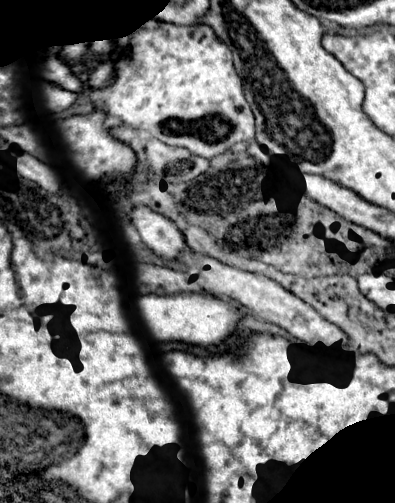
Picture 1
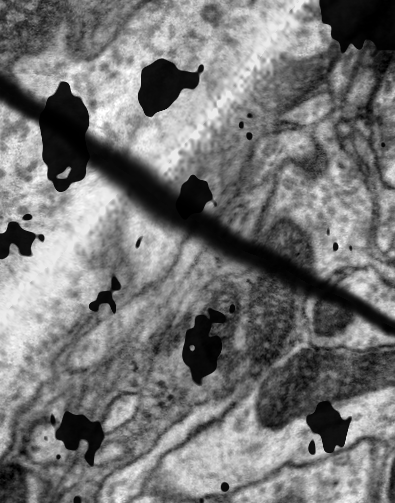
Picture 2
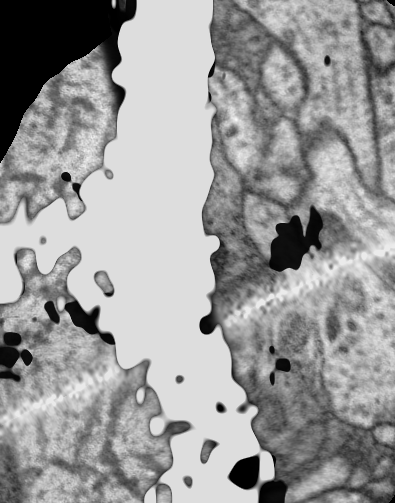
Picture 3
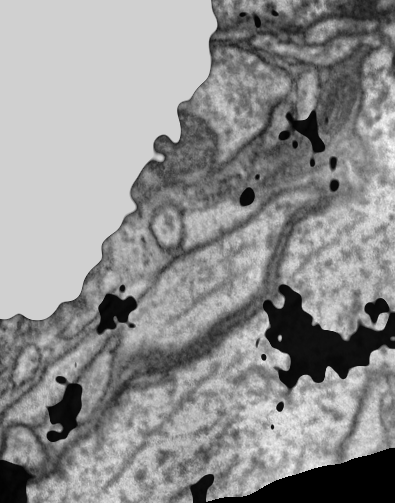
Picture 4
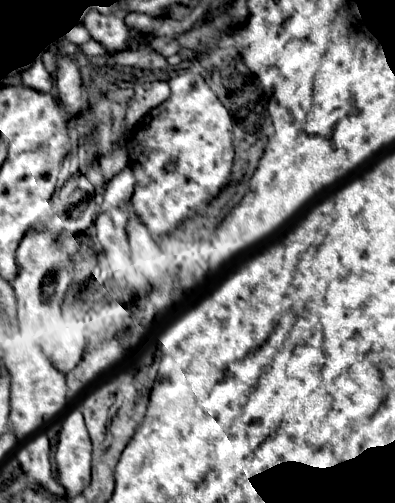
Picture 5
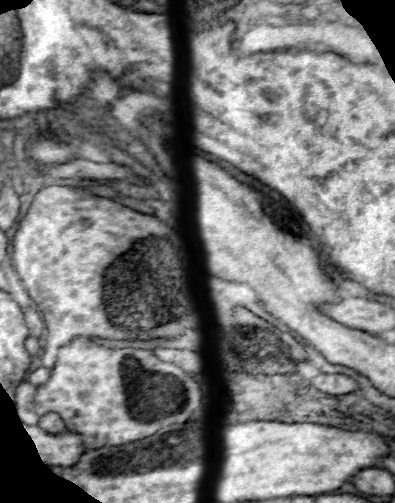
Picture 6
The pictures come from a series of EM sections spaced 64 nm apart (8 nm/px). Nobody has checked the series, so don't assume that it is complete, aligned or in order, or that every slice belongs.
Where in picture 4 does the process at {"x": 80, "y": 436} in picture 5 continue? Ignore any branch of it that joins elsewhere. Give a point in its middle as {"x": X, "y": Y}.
{"x": 27, "y": 361}

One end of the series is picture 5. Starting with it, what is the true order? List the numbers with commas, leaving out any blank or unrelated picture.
5, 3, 1, 2, 4, 6

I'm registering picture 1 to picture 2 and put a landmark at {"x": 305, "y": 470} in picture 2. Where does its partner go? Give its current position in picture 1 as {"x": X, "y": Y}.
{"x": 364, "y": 93}

